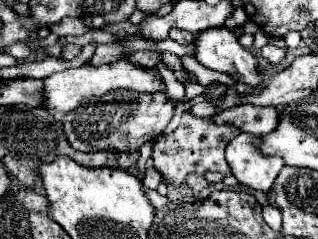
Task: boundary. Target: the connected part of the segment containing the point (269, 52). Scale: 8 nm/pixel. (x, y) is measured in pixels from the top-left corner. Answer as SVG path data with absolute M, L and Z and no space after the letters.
M272 43L264 45L264 47L260 49L260 53L262 53L262 57L264 57L270 65L278 65L278 63L282 63L284 57L286 57L286 49L280 49L280 47L272 45Z

